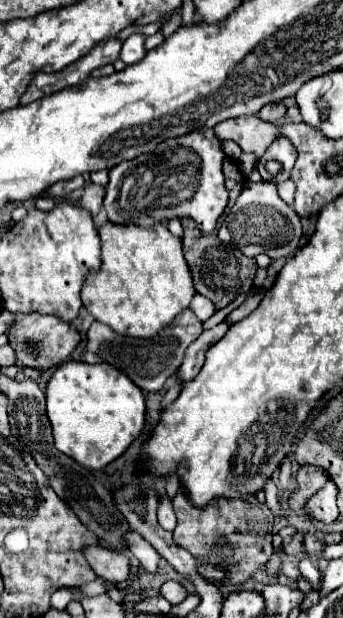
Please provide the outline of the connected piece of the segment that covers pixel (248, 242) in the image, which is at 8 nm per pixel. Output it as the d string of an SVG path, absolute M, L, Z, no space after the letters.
M247 182L241 196L237 198L231 212L225 216L219 228L219 240L239 248L249 258L257 254L267 254L269 258L287 258L295 254L301 238L301 220L297 212L285 204L273 182Z

